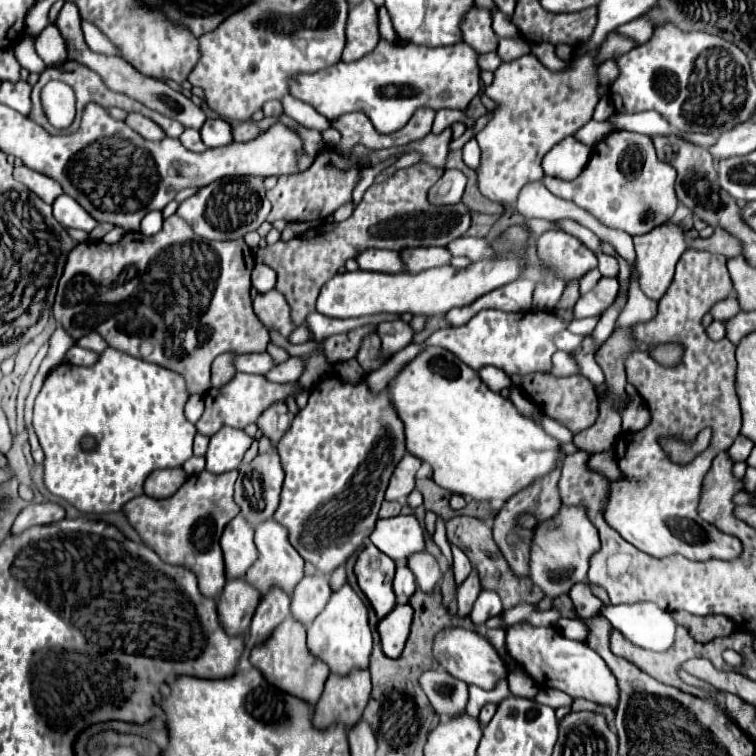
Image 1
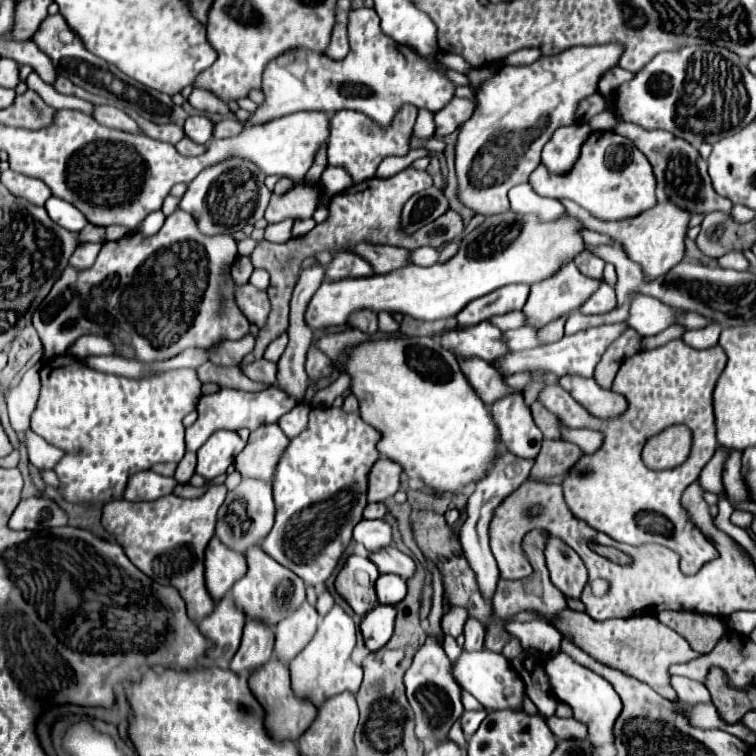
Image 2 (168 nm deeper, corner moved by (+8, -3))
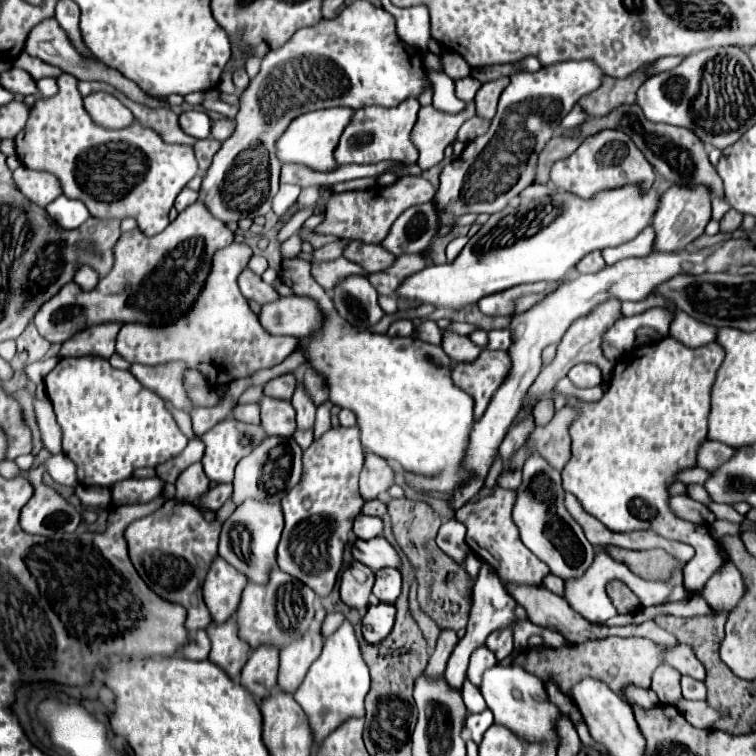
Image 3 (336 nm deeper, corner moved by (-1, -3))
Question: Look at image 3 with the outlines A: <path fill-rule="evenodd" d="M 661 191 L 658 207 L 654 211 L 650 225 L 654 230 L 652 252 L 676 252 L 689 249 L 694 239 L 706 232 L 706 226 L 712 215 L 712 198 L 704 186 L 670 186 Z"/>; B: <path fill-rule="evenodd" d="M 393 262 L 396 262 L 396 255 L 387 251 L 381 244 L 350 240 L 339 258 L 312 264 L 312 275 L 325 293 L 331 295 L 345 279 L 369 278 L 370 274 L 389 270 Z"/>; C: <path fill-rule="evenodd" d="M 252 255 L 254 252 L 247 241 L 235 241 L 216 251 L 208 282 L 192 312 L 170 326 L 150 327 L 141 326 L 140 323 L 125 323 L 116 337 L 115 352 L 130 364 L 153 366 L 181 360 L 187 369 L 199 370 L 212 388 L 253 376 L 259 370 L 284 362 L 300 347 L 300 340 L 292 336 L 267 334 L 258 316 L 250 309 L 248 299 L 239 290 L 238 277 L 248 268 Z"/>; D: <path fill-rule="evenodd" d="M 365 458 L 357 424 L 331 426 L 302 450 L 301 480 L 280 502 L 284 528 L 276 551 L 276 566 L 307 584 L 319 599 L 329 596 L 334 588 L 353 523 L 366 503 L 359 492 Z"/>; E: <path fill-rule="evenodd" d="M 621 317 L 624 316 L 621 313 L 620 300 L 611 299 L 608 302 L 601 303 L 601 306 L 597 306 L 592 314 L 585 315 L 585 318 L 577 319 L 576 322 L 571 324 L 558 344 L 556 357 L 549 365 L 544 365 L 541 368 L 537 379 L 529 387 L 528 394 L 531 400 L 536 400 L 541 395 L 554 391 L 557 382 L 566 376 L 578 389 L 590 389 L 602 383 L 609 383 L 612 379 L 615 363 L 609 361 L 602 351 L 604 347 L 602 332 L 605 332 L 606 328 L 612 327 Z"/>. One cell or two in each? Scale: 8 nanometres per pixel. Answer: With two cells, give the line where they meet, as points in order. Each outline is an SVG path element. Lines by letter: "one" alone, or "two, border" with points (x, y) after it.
A: one
B: two, border (341, 256), (357, 262), (369, 274)
C: one
D: one
E: two, border (567, 375), (578, 362), (591, 362), (600, 370), (603, 382)

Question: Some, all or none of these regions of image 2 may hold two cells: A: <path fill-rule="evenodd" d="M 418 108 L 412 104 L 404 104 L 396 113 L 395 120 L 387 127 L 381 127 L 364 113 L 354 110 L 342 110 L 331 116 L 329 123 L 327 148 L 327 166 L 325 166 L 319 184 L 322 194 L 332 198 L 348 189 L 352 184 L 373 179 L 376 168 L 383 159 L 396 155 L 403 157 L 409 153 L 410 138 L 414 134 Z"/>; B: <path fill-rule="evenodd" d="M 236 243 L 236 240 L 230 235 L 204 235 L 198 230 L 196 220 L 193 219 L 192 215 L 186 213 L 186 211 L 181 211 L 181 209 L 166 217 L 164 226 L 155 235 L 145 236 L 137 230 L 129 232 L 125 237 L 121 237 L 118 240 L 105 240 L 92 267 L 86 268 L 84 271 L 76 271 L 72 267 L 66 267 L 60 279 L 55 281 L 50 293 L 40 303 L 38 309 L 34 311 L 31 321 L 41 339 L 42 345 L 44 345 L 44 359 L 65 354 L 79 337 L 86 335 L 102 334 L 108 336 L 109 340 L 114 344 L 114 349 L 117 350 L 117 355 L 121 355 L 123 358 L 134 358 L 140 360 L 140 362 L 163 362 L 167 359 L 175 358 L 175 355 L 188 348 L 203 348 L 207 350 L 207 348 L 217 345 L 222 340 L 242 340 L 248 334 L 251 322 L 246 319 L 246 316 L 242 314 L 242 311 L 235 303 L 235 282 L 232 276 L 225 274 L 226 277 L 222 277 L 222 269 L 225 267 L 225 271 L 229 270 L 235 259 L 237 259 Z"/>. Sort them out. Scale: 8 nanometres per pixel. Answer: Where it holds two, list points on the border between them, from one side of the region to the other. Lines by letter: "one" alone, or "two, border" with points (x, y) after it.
A: two, border (327, 164), (341, 166), (355, 181)
B: one

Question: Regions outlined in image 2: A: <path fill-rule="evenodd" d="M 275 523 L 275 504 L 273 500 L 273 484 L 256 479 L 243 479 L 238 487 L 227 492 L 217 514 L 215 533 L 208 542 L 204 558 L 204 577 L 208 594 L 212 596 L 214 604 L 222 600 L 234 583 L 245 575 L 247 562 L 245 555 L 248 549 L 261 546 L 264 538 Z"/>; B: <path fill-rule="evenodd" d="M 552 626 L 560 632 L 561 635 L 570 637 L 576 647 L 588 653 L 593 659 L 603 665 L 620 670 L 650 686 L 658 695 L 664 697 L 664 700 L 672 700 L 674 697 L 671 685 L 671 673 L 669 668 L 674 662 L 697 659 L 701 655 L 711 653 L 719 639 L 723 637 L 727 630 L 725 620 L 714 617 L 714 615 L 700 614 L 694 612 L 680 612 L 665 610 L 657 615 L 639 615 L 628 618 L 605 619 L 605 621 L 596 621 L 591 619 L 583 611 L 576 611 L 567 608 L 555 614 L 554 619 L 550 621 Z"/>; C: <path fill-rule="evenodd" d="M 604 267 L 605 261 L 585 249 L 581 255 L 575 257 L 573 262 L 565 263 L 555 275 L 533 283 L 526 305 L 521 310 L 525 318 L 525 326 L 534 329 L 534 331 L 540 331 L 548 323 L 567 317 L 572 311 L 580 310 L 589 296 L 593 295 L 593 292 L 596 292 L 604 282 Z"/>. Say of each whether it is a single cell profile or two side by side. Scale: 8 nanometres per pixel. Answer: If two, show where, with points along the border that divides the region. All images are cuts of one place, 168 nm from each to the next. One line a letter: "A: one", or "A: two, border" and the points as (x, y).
A: two, border (214, 536), (225, 546), (244, 555)
B: two, border (654, 616), (680, 634), (700, 656)
C: two, border (573, 261), (583, 274), (602, 279)

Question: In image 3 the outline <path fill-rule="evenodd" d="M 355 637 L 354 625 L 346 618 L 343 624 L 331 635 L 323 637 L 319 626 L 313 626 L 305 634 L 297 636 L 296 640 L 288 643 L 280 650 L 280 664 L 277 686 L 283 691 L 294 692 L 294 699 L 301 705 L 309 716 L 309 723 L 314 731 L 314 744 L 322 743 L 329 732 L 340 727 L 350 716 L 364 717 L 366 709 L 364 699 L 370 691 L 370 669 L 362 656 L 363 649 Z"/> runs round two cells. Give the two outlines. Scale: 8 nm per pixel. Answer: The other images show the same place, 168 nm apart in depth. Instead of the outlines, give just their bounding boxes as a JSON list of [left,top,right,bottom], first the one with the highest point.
[[294,618,370,746],[277,626,324,692]]

